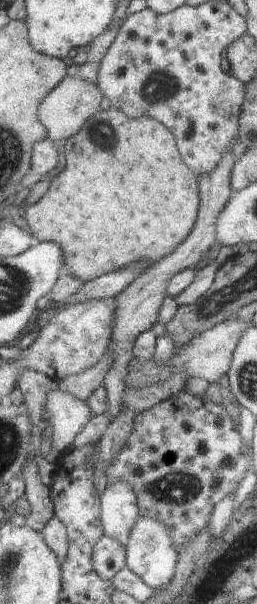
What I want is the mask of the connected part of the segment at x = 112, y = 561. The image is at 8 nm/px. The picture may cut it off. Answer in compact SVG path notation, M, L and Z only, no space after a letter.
M104 535L95 546L93 563L95 571L101 579L113 581L117 573L128 566L126 545L121 545L115 537Z

